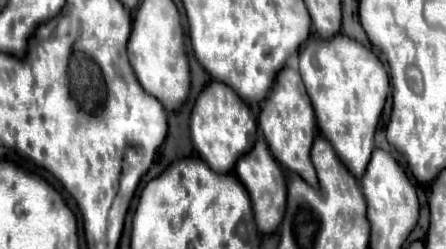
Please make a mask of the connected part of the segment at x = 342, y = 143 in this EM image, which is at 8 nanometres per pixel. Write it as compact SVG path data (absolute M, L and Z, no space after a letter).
M336 34L328 40L312 38L308 44L304 44L304 48L300 52L300 74L304 80L306 92L312 100L320 132L330 140L330 144L334 146L336 154L344 162L344 166L356 178L360 178L364 174L364 168L368 166L370 154L374 150L374 132L376 132L378 118L382 114L384 102L390 92L388 74L386 74L382 62L376 58L376 54L372 50L362 46L358 40L352 40L350 36L344 36L344 34Z

